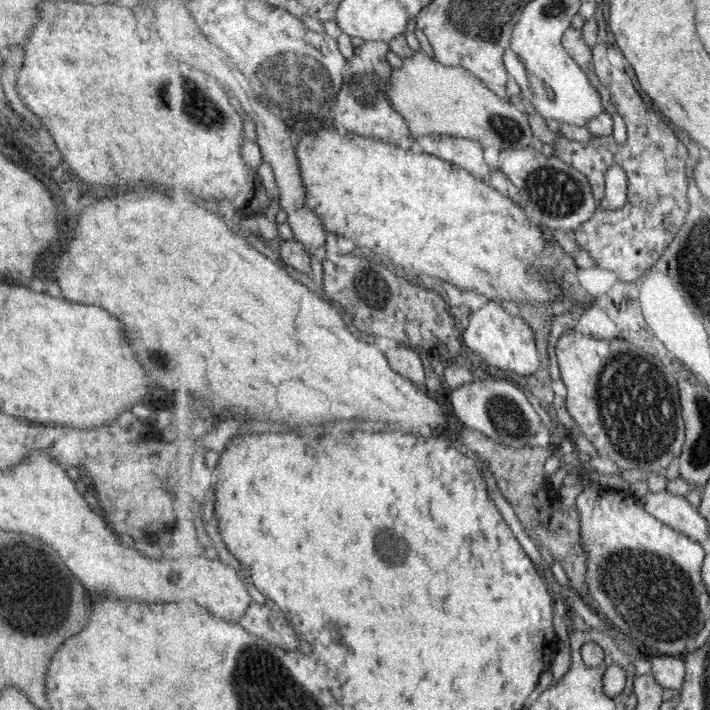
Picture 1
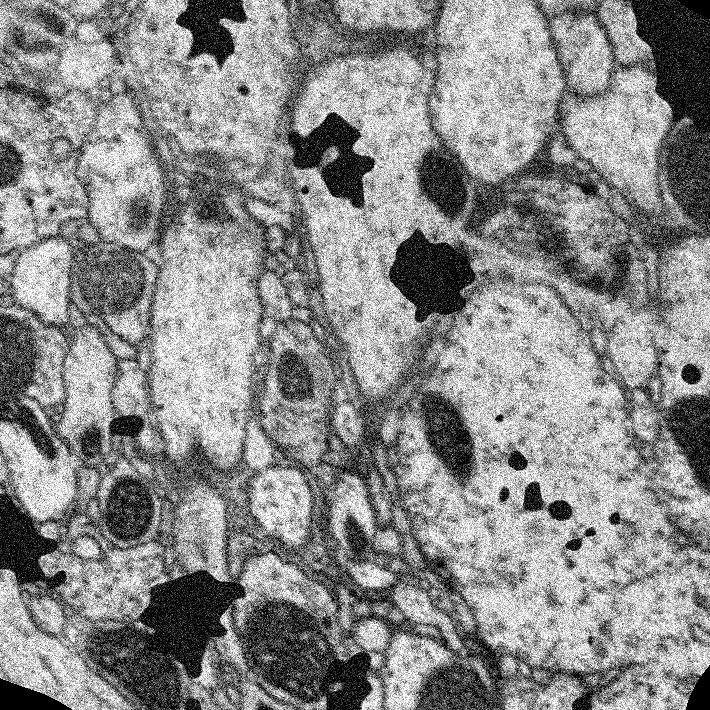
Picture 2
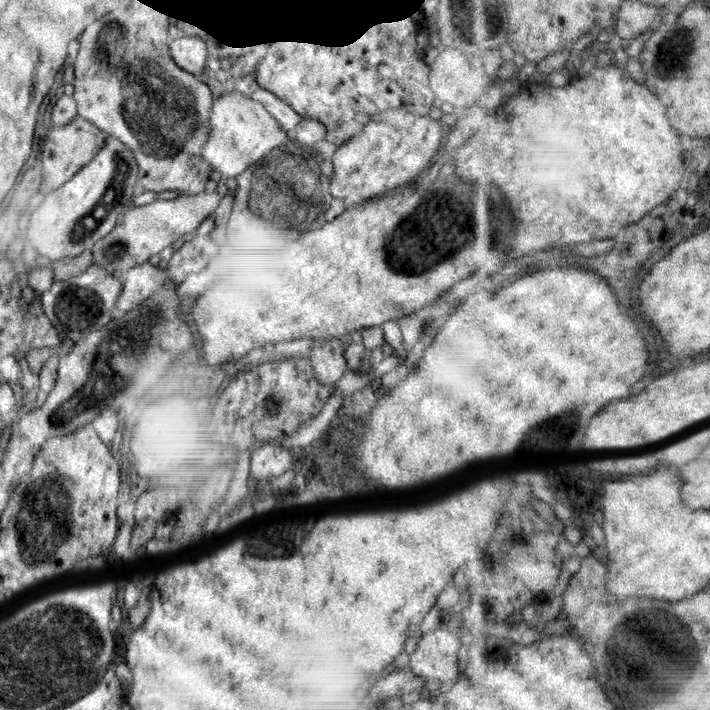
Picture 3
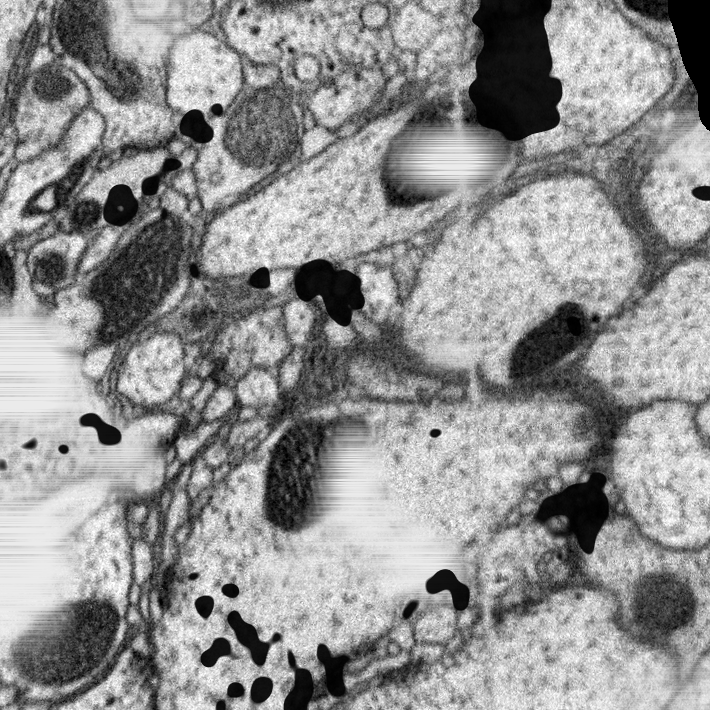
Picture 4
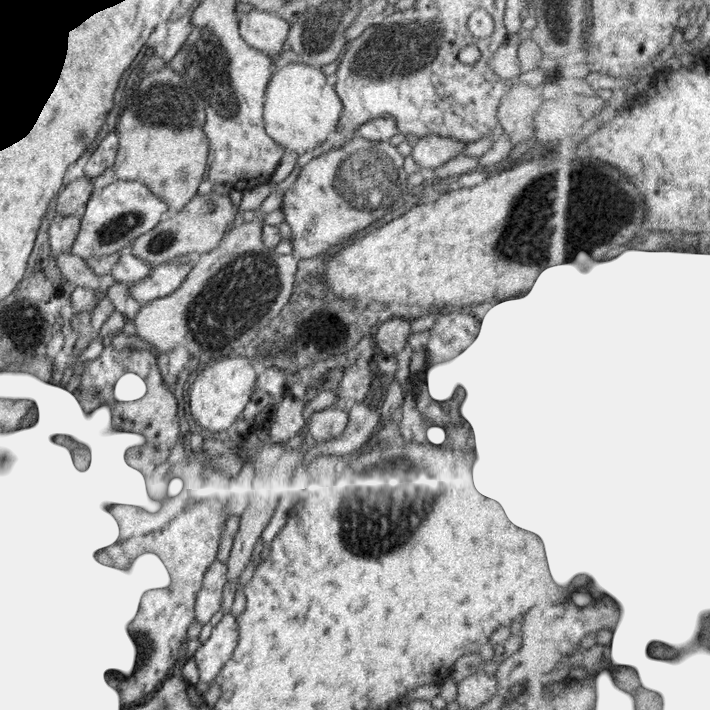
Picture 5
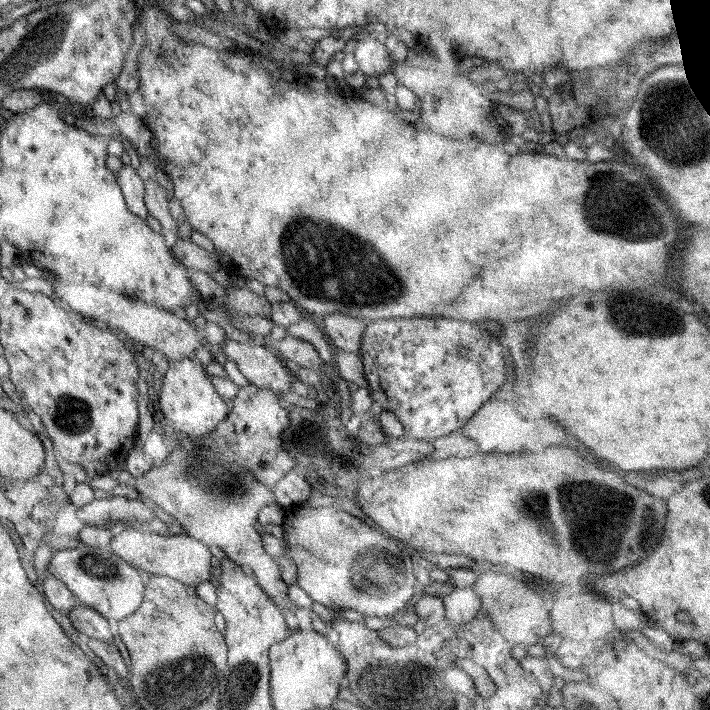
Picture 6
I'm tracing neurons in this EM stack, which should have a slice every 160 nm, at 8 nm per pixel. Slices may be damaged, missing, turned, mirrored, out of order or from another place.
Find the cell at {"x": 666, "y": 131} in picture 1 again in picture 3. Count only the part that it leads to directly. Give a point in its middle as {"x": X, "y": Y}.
{"x": 12, "y": 314}

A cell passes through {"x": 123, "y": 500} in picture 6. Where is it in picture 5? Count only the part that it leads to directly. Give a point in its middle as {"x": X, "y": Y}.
{"x": 166, "y": 278}

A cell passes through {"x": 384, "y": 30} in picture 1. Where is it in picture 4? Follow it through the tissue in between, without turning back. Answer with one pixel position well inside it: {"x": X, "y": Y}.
{"x": 204, "y": 76}

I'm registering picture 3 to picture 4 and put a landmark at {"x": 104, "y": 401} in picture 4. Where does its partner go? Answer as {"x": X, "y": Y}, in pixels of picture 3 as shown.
{"x": 117, "y": 459}

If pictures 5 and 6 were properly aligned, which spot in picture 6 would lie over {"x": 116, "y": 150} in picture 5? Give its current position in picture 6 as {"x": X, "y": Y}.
{"x": 129, "y": 650}

